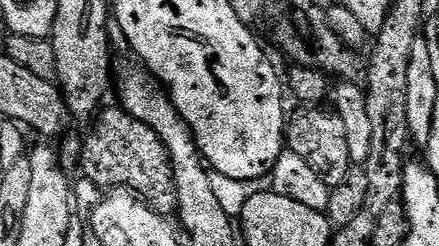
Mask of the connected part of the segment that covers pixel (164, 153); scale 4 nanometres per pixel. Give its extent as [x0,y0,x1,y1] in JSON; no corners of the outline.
[80,110,178,215]

